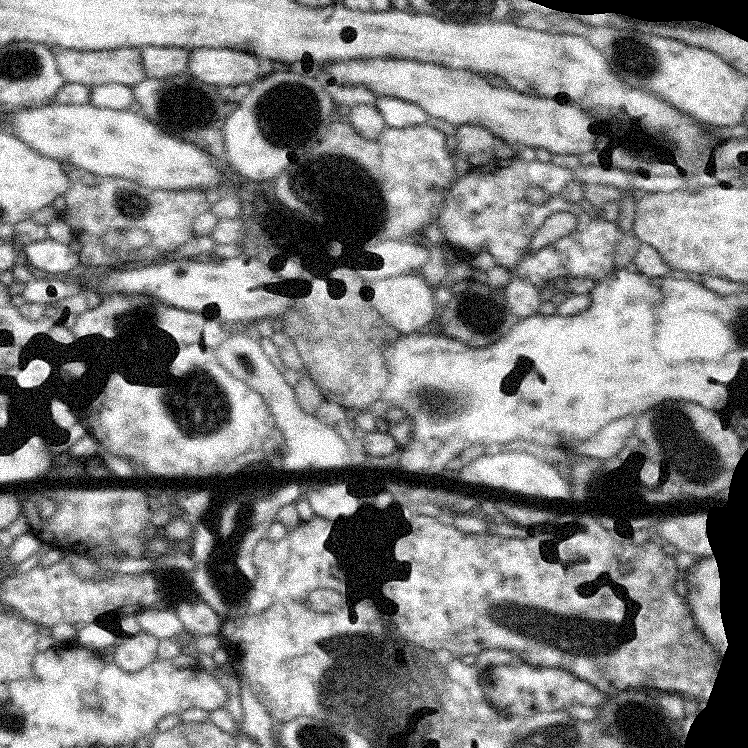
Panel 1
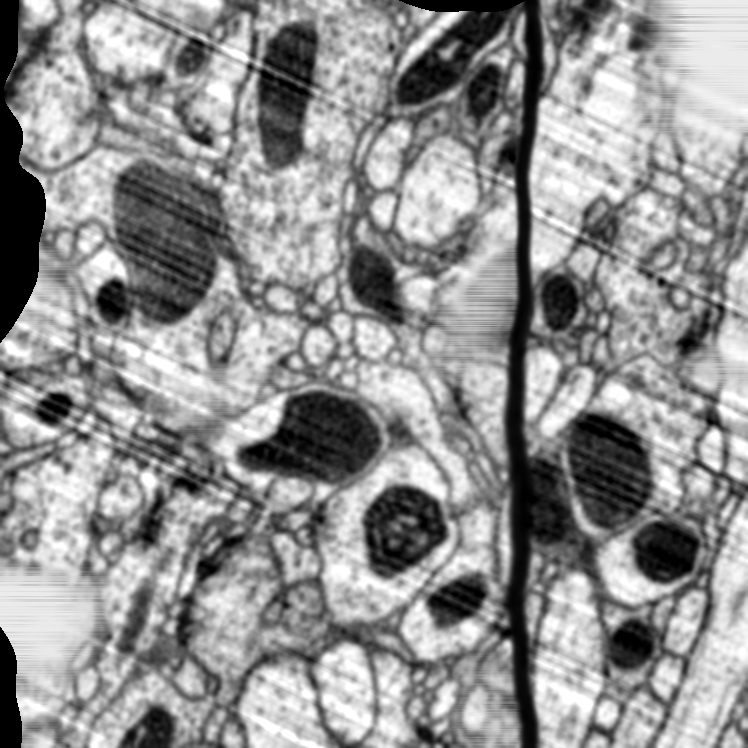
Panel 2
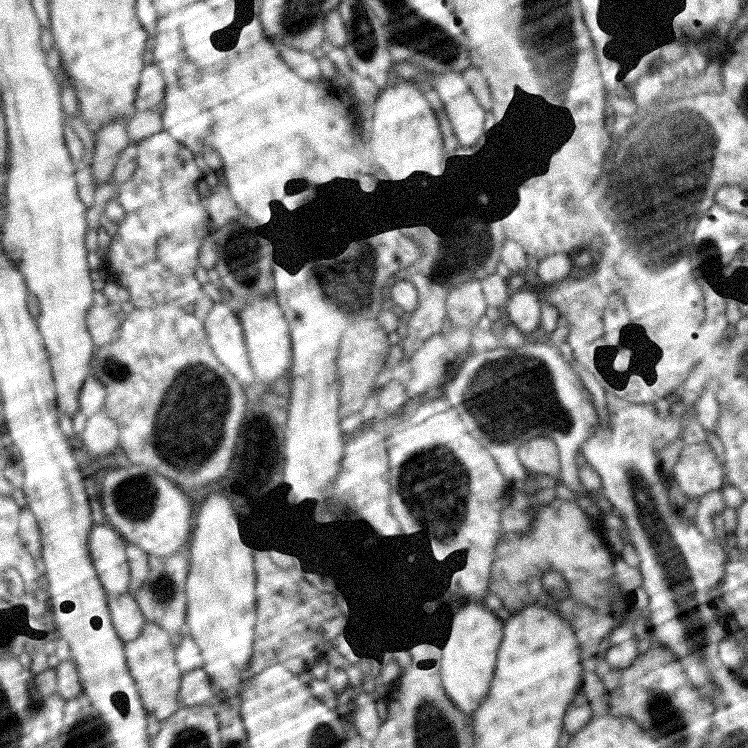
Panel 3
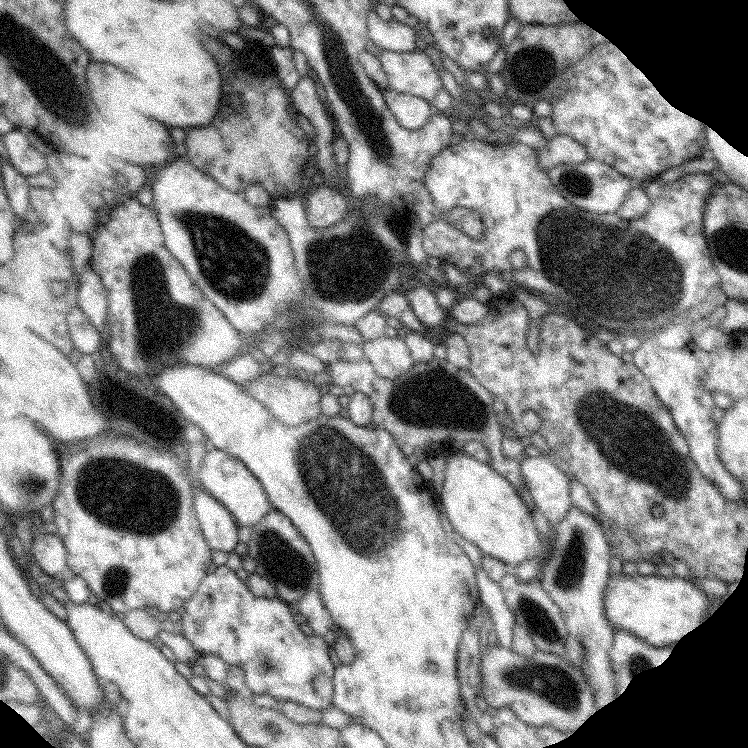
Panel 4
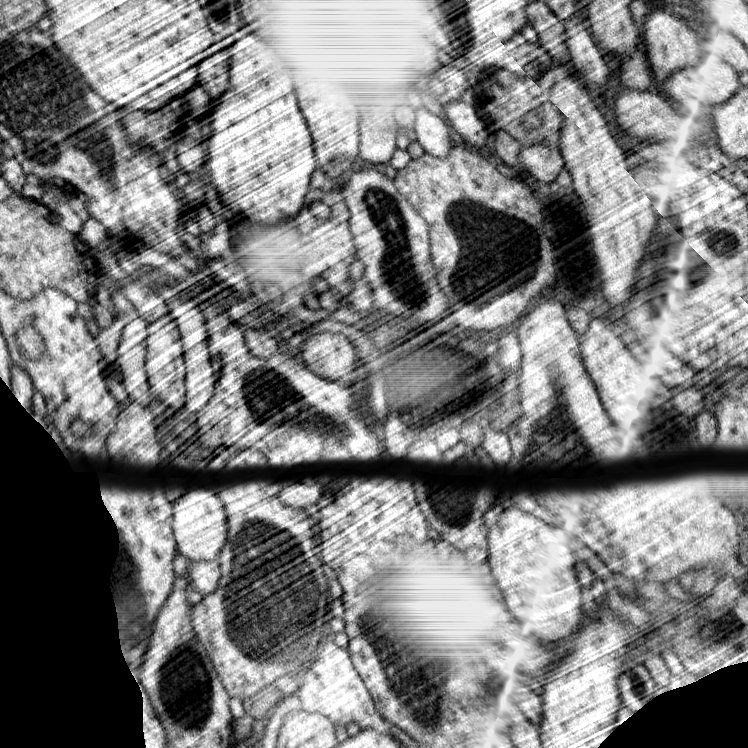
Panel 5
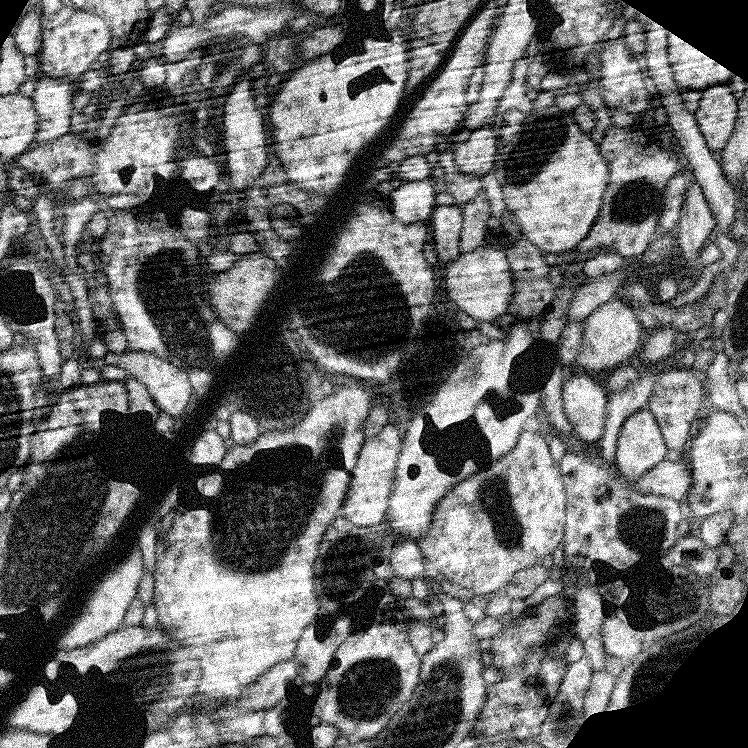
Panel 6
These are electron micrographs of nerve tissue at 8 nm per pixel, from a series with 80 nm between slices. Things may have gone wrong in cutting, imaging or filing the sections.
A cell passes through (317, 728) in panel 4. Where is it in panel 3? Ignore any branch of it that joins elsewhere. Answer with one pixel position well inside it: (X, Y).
(113, 142)

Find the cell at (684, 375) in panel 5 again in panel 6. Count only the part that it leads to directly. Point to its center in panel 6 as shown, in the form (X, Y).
(407, 560)

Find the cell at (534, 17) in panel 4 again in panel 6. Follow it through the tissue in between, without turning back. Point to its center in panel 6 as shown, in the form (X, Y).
(7, 124)

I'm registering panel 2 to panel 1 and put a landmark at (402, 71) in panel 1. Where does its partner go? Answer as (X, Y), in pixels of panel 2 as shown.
(747, 459)

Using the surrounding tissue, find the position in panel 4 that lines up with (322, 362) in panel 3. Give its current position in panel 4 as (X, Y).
(256, 431)

